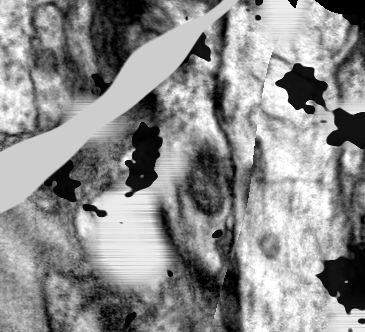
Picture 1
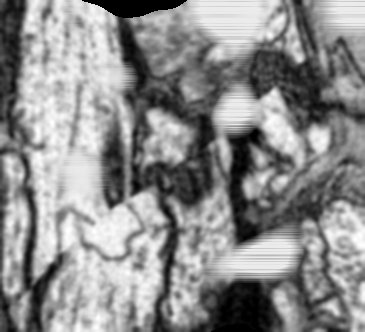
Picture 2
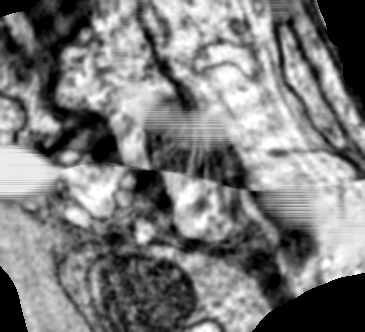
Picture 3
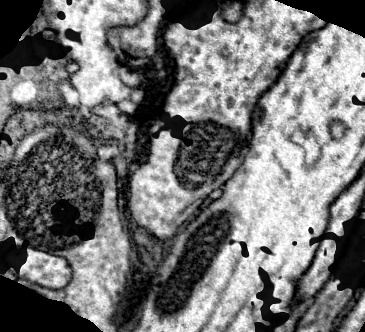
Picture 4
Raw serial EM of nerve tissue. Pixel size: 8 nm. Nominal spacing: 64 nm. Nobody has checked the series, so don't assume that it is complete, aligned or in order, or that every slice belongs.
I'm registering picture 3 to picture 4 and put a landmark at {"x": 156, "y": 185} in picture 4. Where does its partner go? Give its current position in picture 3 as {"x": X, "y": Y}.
{"x": 191, "y": 207}

